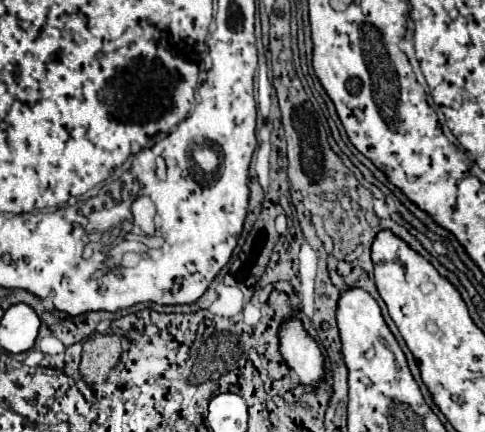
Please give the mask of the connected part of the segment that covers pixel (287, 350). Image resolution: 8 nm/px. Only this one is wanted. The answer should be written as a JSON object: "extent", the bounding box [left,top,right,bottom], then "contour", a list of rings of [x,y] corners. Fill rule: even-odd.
{"extent":[278,315,324,389],"contour":[[[290,315],[286,321],[282,321],[278,329],[278,341],[280,355],[284,357],[286,365],[298,375],[300,385],[310,385],[316,389],[324,383],[324,355],[296,315]]]}

